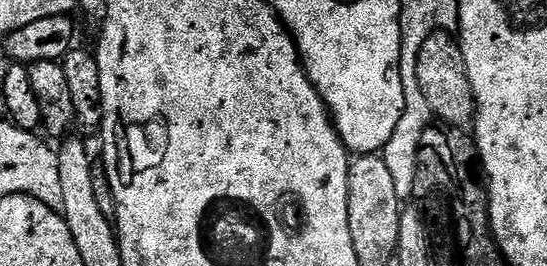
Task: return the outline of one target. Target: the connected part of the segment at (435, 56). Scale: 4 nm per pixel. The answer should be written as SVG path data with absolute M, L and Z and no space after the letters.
M448 32L433 33L423 43L423 47L417 56L415 75L419 83L419 91L423 93L425 105L430 114L437 117L438 122L455 129L468 130L475 121L475 106L473 104L473 92L469 89L469 80L465 74L465 60L461 54L461 46L453 41Z

